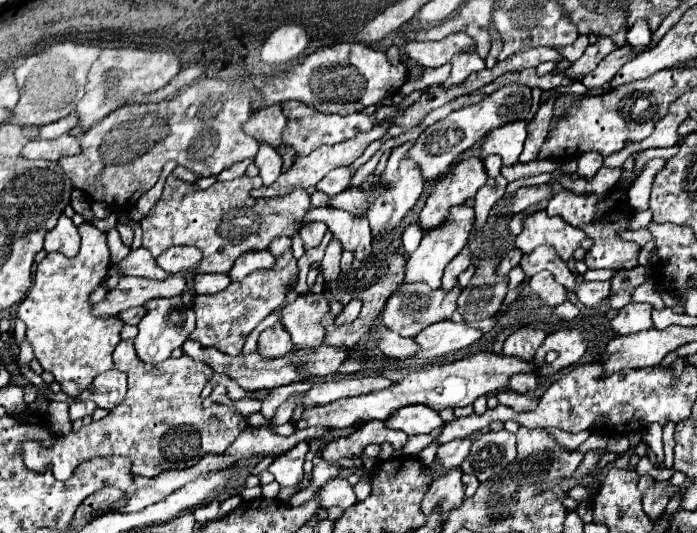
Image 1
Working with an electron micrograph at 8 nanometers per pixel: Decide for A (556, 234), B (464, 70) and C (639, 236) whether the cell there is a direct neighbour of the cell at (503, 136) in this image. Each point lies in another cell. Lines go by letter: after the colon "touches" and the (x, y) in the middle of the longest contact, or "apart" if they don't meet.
A: apart
B: apart
C: apart

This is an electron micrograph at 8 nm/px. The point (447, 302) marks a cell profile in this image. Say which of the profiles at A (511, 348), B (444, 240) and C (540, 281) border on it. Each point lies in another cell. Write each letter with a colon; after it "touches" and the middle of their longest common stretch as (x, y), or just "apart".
A: apart
B: touches (422, 283)
C: apart

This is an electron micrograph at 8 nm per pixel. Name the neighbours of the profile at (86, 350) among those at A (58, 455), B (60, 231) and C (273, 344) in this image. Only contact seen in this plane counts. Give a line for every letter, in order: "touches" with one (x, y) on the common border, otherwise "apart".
A: touches (112, 353)
B: touches (78, 250)
C: apart

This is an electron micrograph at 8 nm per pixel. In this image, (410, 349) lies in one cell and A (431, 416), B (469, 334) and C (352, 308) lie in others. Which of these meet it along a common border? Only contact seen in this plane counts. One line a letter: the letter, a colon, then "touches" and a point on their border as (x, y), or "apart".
A: apart
B: touches (419, 346)
C: apart

